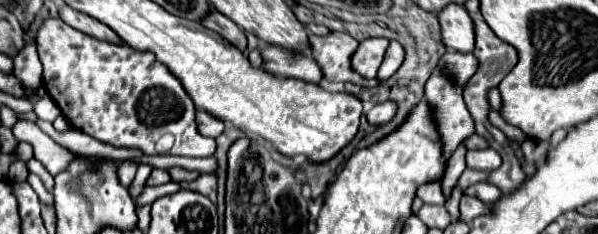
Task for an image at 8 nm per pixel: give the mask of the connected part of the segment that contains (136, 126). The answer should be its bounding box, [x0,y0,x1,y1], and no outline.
[37,19,215,157]

